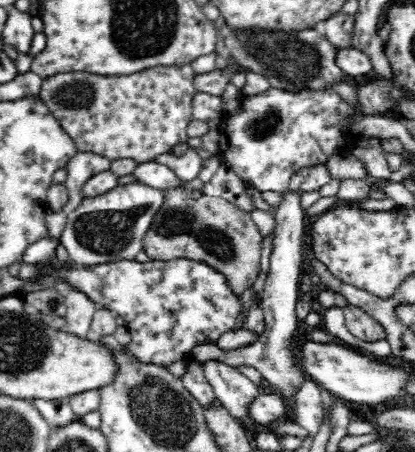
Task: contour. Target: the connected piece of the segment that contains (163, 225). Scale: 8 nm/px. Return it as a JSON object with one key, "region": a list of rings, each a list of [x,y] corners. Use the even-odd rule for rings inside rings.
{"region":[[[184,185],[163,190],[162,206],[142,238],[143,250],[150,259],[194,258],[208,262],[226,275],[229,285],[241,297],[260,274],[260,243],[264,236],[250,211],[238,208],[225,198],[202,194],[194,199],[190,193],[191,189]]]}

